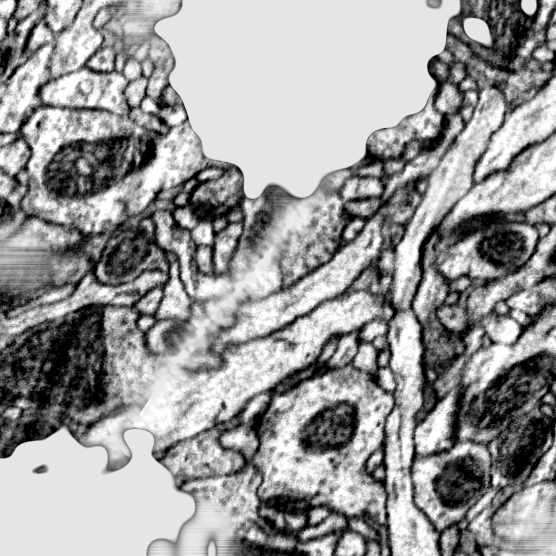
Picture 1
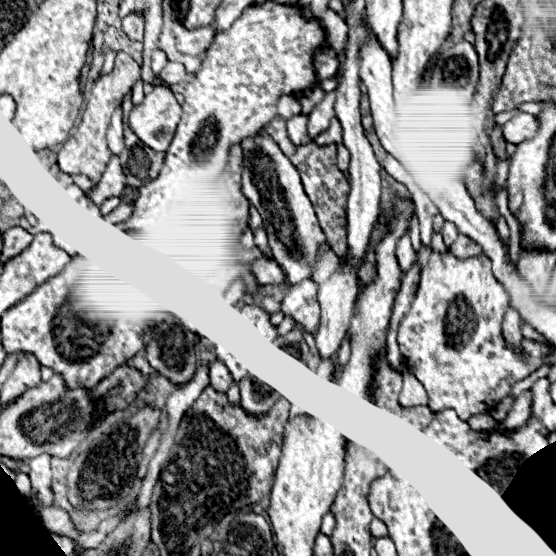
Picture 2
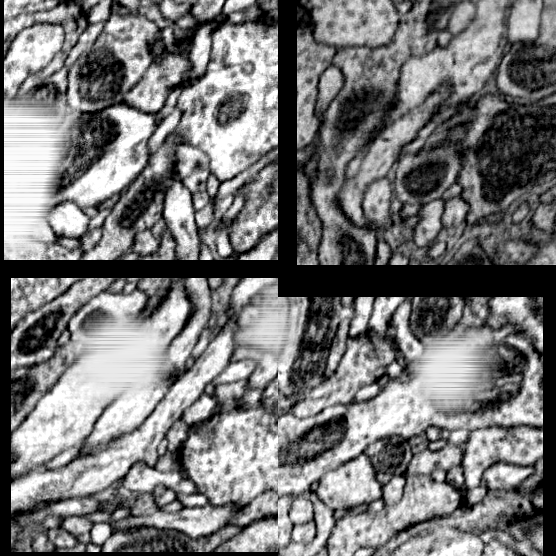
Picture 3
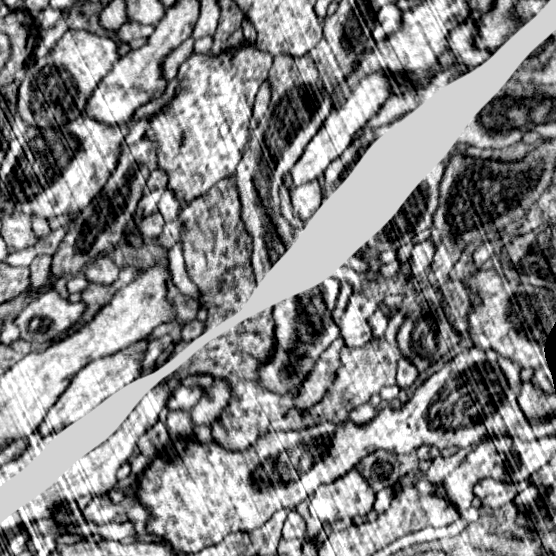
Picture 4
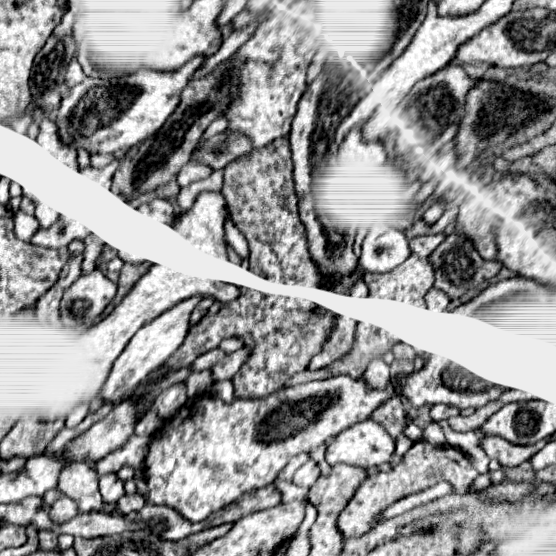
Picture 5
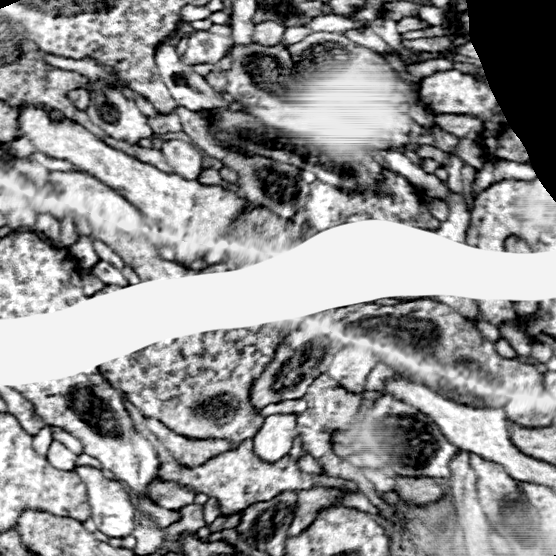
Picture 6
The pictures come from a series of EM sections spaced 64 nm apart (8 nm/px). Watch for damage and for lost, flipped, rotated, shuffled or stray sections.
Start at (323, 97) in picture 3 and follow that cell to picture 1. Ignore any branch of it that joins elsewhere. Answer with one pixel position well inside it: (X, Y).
(244, 440)

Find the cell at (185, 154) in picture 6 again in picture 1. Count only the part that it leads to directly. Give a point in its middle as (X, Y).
(454, 317)

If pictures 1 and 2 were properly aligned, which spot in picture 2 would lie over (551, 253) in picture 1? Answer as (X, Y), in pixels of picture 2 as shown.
(488, 47)

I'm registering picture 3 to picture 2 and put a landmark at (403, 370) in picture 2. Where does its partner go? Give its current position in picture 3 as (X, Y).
(328, 105)

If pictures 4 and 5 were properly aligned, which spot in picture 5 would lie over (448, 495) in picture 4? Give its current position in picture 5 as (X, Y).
(464, 452)

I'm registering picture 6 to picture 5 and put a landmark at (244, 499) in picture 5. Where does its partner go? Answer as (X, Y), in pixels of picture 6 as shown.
(27, 408)

